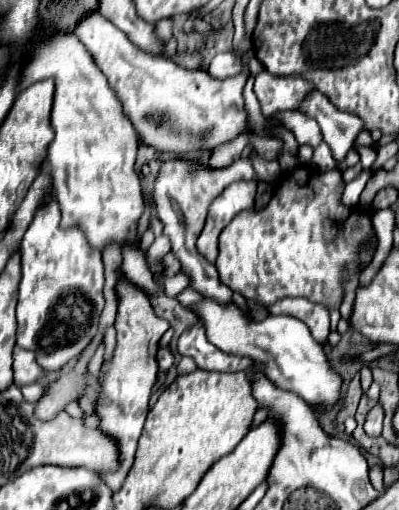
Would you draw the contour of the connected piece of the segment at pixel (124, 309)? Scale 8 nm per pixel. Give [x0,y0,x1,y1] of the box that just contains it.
[97,272,169,492]

